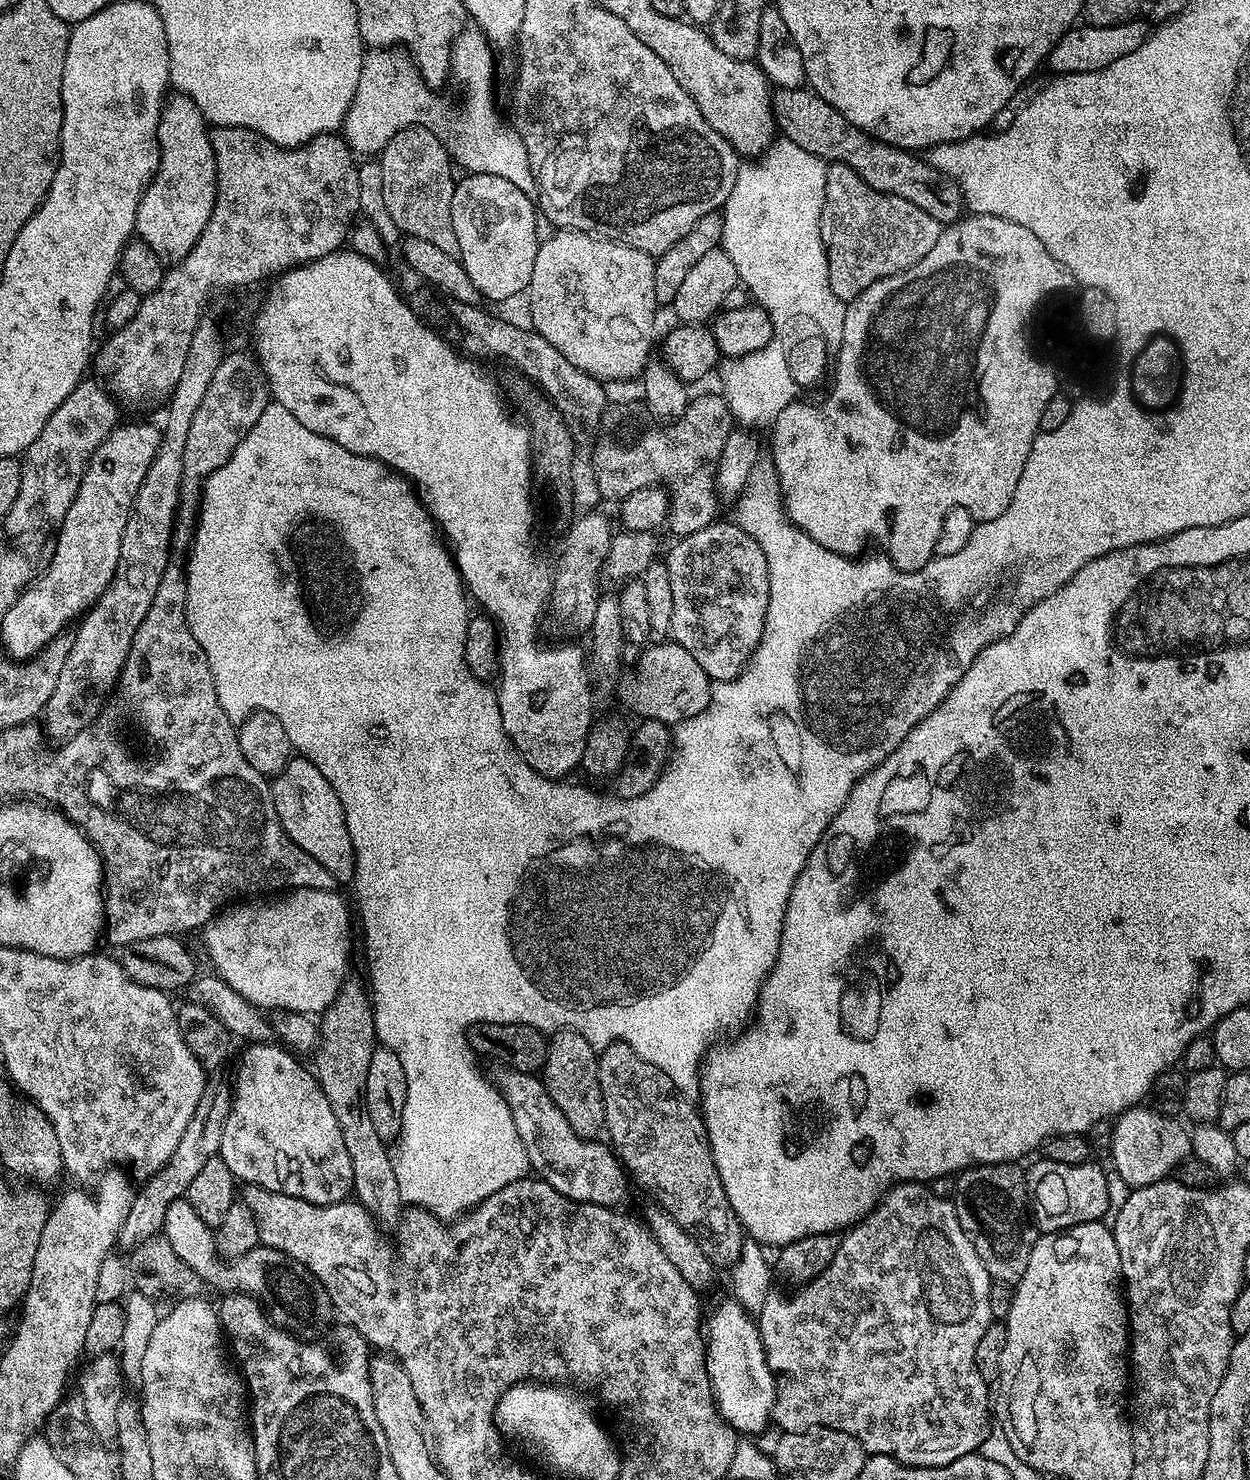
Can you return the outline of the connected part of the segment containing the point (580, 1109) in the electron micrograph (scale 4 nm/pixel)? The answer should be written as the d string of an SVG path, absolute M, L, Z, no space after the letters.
M569 1028L551 1033L542 1079L550 1098L554 1098L558 1110L566 1114L566 1122L574 1126L578 1135L596 1138L605 1131L604 1103L598 1082L598 1052L586 1042L586 1038L582 1038L582 1034Z

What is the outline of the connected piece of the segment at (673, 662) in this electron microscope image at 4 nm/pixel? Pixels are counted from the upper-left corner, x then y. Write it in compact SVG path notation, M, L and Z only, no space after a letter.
M665 642L652 644L641 652L644 653L641 654L636 669L629 676L621 675L619 677L619 679L621 678L620 700L630 711L637 712L644 720L657 720L663 724L675 726L684 720L702 714L702 710L706 710L712 697L714 684L709 680L706 670L702 670L702 666L698 666L698 661L694 659L694 654L690 654L690 650L686 650L681 644L675 642Z

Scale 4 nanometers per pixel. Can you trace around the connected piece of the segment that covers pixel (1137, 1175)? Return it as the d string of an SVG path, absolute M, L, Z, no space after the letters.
M1155 1107L1128 1108L1115 1117L1112 1124L1112 1165L1131 1189L1150 1186L1159 1180L1167 1180L1184 1159L1192 1156L1192 1138L1189 1129L1179 1124L1179 1119L1165 1116Z

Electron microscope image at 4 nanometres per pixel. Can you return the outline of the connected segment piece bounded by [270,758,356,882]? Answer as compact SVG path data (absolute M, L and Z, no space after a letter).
M303 758L289 760L280 775L271 781L274 810L278 810L278 818L286 830L286 834L310 858L314 858L337 882L351 881L356 874L356 855L354 842L350 838L350 830L346 826L346 814L342 810L342 802L338 802L338 794L326 778L322 778L322 770L314 766L314 762Z

